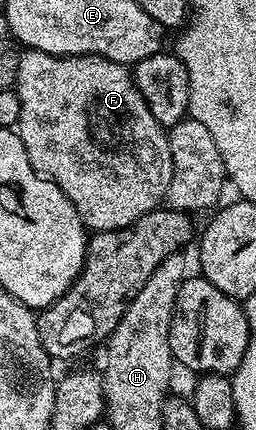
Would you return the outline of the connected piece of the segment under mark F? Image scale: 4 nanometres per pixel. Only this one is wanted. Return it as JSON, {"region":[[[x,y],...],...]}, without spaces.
{"region":[[[27,48],[18,58],[16,92],[20,99],[16,131],[32,167],[68,195],[87,230],[123,229],[166,201],[174,170],[170,139],[140,95],[127,66],[92,54],[58,57]]]}

